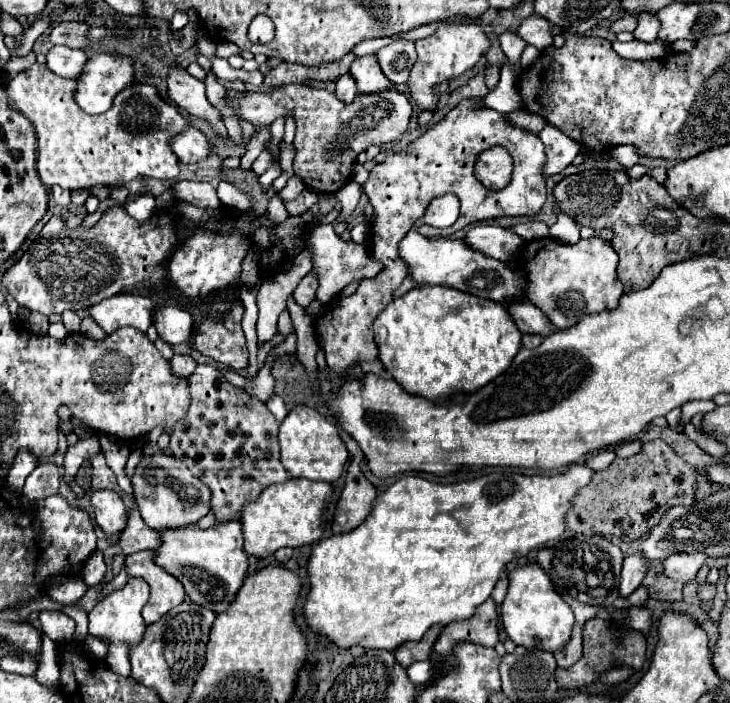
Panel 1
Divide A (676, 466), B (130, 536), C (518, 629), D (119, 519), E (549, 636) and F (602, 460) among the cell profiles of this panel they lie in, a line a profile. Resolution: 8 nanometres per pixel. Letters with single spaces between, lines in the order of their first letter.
A
B
C E
D
F

